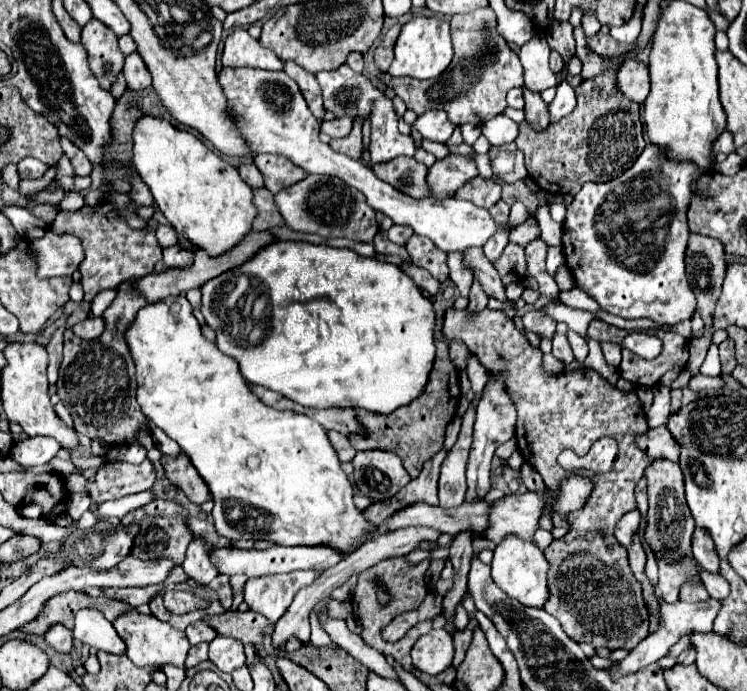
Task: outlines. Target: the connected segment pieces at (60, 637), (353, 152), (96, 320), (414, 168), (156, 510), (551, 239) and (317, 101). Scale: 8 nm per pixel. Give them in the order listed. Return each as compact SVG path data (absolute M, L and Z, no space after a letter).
M52 625L48 631L46 631L46 641L60 653L70 653L70 647L72 647L72 631L66 629L64 625Z
M354 121L352 133L344 139L332 139L330 147L352 159L360 159L360 155L362 155L362 121Z
M88 317L82 323L76 323L72 327L72 333L80 339L96 339L98 333L104 331L104 319L102 317Z
M396 157L388 163L372 165L372 171L382 181L394 185L398 191L410 197L426 197L426 167L414 157Z
M152 501L150 505L144 505L136 511L130 511L126 517L122 517L122 525L138 525L140 531L134 537L134 549L130 549L132 557L138 559L172 559L176 565L180 565L184 561L186 555L186 547L192 541L192 533L186 529L184 525L186 519L186 511L172 501Z
M547 201L539 202L537 220L541 229L541 239L544 240L547 245L561 245L563 225L552 220L547 207Z
M284 63L284 71L298 83L310 111L318 117L318 121L322 121L322 115L324 115L324 107L322 107L322 97L320 97L320 85L316 81L314 75L310 75L308 71L304 71L300 65L296 63Z

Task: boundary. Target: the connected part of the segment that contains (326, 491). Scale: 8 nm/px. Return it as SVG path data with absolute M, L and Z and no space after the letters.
M184 295L178 297L166 297L158 303L146 305L138 311L138 315L134 317L134 321L130 323L130 327L126 329L126 343L130 347L130 355L134 357L134 365L136 365L136 381L138 381L138 405L142 409L142 413L156 425L160 427L170 439L174 439L180 449L190 457L192 465L196 467L196 471L202 475L202 479L206 481L206 485L212 491L214 497L214 509L212 509L212 517L214 517L214 525L216 531L226 537L226 539L240 539L240 535L244 539L270 539L278 545L320 545L326 543L330 547L342 549L346 551L350 543L360 541L368 531L370 531L370 523L360 515L360 511L354 507L352 503L352 483L348 481L346 473L340 469L340 461L336 457L336 451L332 449L328 437L326 437L326 429L316 423L314 419L310 419L308 415L300 415L294 411L276 411L268 405L264 405L246 385L238 363L234 359L230 359L228 355L224 355L216 343L210 343L202 331L200 331L200 323L196 321L192 307L188 303L188 299Z

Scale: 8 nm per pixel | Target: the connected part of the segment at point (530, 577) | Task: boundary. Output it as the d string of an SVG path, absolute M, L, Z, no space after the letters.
M512 533L506 535L494 549L494 559L490 563L492 567L492 579L500 589L504 589L510 597L518 599L524 605L530 607L542 607L544 601L548 599L548 587L546 587L546 571L548 571L548 561L544 553L536 547L536 543L522 541L522 537L514 537Z

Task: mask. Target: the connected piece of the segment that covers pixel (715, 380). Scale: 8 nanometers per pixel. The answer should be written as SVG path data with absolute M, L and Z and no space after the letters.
M694 375L688 383L692 391L702 391L702 389L718 389L724 387L722 377L706 377L706 375Z

